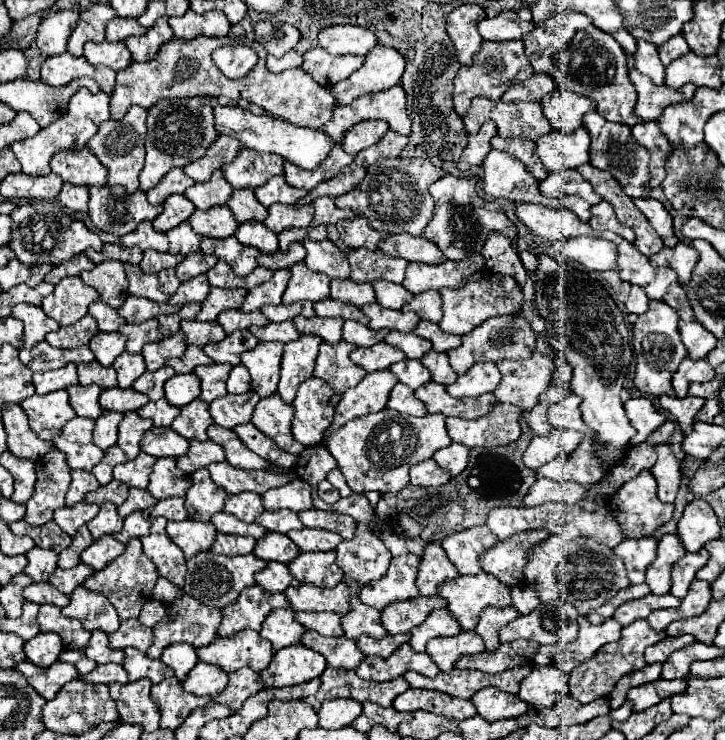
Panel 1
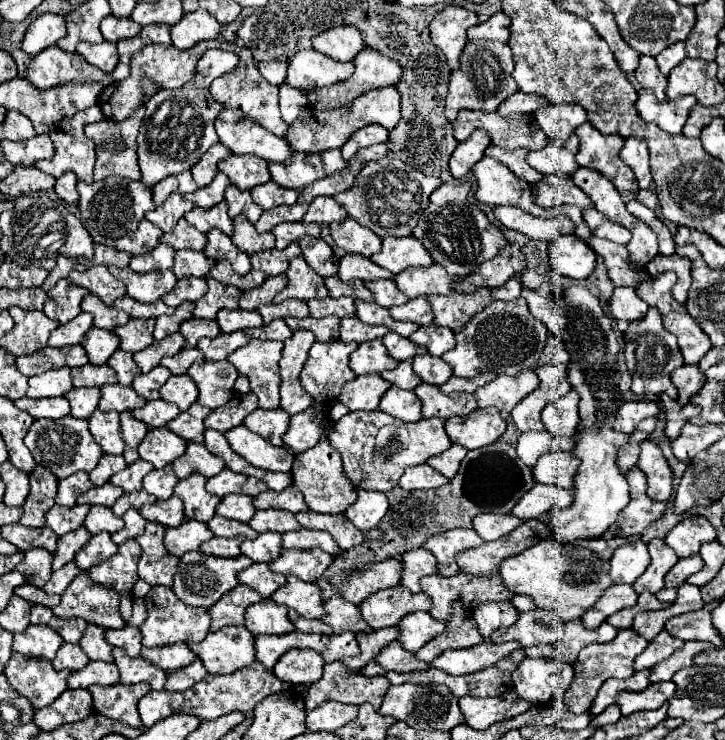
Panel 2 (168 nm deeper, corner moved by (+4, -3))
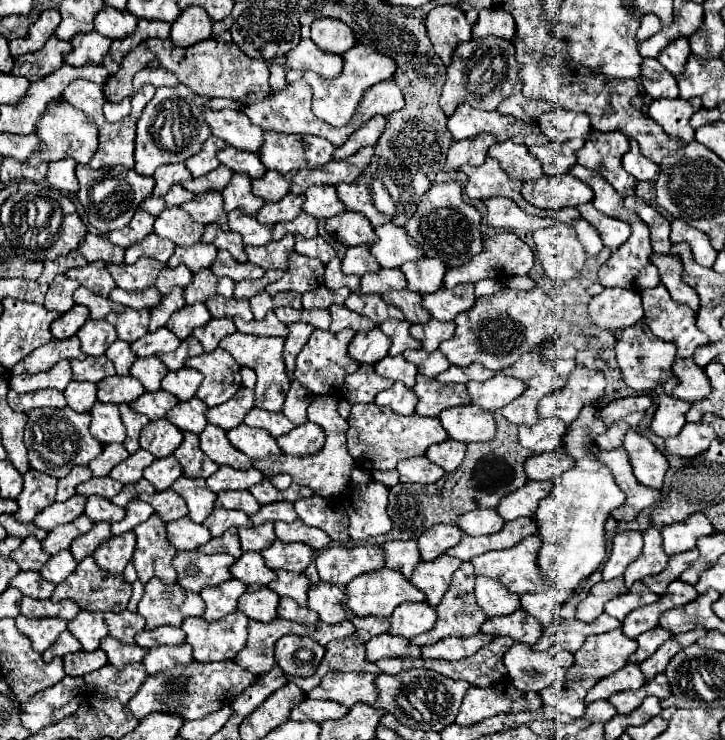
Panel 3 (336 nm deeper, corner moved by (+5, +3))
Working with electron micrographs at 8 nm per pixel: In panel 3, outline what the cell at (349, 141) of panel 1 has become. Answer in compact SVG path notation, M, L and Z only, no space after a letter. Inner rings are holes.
M373 116L361 130L351 134L351 138L343 146L335 148L333 158L335 160L345 160L347 156L355 154L363 146L375 146L383 128L385 128L385 116Z

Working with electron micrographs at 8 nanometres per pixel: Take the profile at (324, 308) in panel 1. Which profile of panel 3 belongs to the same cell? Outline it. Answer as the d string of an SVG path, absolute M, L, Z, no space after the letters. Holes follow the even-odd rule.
M319 286L315 290L309 290L303 294L303 308L313 310L313 308L329 308L333 304L343 306L347 296L351 294L349 288L339 288L339 290L329 290L325 286Z

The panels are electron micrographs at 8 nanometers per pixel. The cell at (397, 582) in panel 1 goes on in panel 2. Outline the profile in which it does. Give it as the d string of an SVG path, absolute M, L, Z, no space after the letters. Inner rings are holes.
M394 558L372 564L370 568L364 568L354 574L340 574L330 578L330 582L340 590L340 596L356 606L378 590L400 586L400 580L402 580L402 562Z

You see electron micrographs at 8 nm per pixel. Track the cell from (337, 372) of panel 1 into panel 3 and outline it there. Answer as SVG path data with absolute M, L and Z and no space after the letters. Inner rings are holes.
M315 330L309 338L309 342L303 346L303 350L297 356L297 368L295 368L295 378L299 380L301 386L311 390L313 394L325 394L325 396L337 396L343 380L347 374L353 374L359 364L349 358L347 346L351 338L355 336L355 330L341 330L337 334L329 330Z

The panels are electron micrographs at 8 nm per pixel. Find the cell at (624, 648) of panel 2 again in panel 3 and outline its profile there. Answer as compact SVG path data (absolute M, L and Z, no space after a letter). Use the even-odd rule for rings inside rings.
M619 628L613 630L613 632L605 632L605 634L599 634L599 636L589 636L585 640L585 644L581 646L581 650L575 652L575 664L567 670L565 678L563 678L563 694L557 696L557 700L553 698L553 704L559 712L563 714L569 714L573 718L581 718L581 714L585 712L585 704L583 704L583 698L587 694L587 690L597 684L603 676L609 676L613 672L617 672L619 668L623 668L627 664L627 658L637 650L637 642L627 638Z

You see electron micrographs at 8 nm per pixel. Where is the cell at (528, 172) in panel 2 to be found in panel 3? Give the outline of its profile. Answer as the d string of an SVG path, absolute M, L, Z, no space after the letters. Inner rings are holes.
M505 140L489 148L489 156L495 158L513 180L527 182L527 180L543 176L541 164L529 154L527 146L519 146L511 140Z

